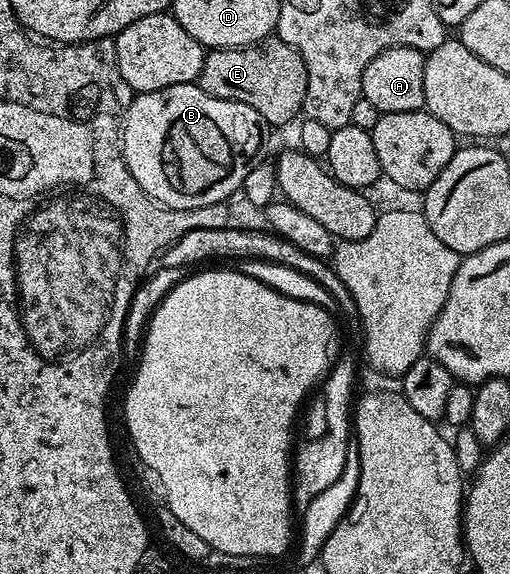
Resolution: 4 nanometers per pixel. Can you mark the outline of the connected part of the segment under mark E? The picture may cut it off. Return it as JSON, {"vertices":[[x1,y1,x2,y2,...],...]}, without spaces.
{"vertices":[[280,39,263,40,253,48,215,48,207,51,196,81,212,98,235,100,261,114,267,125,297,121,308,90,308,70,304,58]]}

